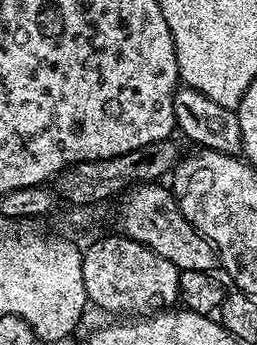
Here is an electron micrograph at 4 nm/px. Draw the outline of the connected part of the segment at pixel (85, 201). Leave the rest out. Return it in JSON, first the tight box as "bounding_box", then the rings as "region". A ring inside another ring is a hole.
{"bounding_box":[54,138,182,207],"region":[[[163,138],[161,142],[146,144],[142,148],[134,148],[130,152],[122,152],[122,156],[110,156],[102,160],[78,162],[68,167],[55,179],[54,186],[61,199],[69,198],[73,207],[92,206],[96,202],[104,202],[107,198],[123,195],[133,186],[145,182],[159,183],[167,179],[176,169],[176,163],[182,157],[182,149],[172,138]]]}

